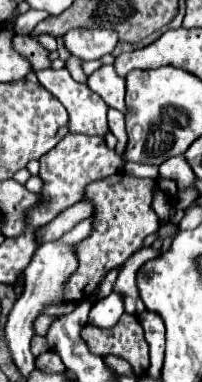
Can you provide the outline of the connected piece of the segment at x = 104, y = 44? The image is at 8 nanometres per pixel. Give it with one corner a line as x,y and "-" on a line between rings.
70,29
62,41
70,55
78,59
100,59
102,55
112,53
118,43
118,35
110,29

